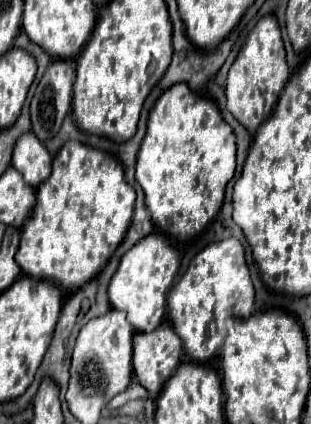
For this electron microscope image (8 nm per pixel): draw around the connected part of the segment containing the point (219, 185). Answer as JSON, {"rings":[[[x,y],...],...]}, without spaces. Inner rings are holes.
{"rings":[[[183,82],[167,88],[149,112],[135,170],[155,226],[179,240],[201,232],[223,204],[225,186],[235,174],[235,154],[235,134],[211,98],[199,96]]]}

